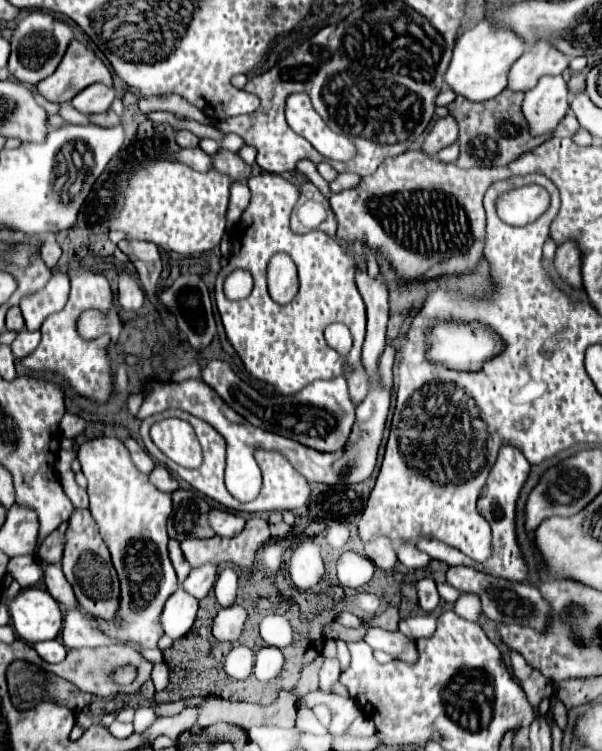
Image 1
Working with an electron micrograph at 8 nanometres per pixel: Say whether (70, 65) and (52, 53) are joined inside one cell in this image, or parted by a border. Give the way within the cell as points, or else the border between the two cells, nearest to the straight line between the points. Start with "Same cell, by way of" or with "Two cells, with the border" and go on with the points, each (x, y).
Two cells, with the border (36, 87), (39, 82), (45, 81), (45, 78), (48, 78), (57, 70), (61, 60), (65, 57), (68, 47), (72, 45), (72, 41), (75, 39)

